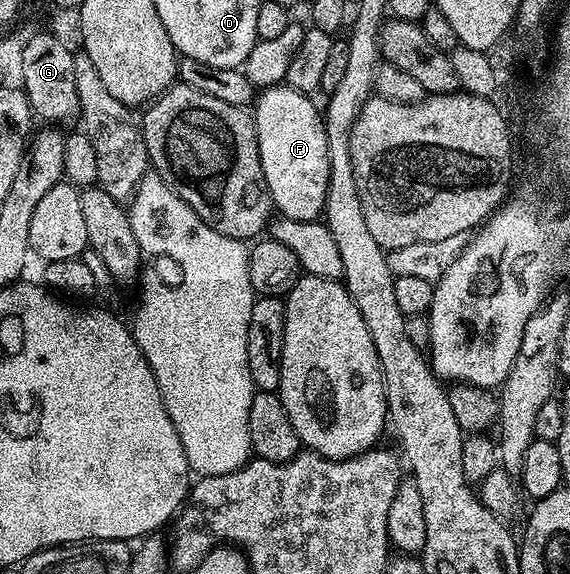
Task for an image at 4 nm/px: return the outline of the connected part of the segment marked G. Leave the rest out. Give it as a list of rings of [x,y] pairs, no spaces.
[[[38,30],[35,36],[23,50],[23,80],[21,87],[24,89],[27,98],[30,99],[30,110],[35,117],[48,120],[51,125],[58,126],[61,120],[75,119],[78,116],[78,99],[76,98],[76,70],[74,69],[75,53],[58,36],[50,32]]]

